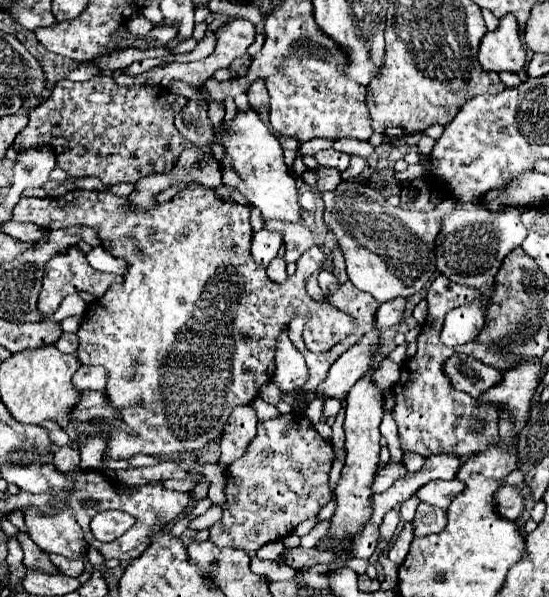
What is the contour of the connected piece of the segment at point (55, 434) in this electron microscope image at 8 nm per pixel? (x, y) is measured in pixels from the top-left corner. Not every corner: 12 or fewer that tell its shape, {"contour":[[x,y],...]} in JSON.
{"contour":[[47,420],[40,426],[59,447],[71,445],[65,431],[55,422]]}

